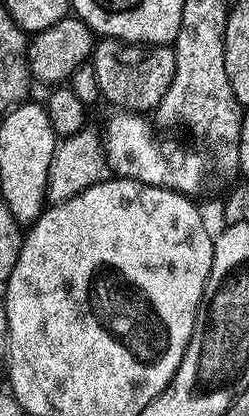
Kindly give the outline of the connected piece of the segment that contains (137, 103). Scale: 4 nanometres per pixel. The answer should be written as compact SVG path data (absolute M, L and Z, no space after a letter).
M101 39L94 44L91 63L95 67L95 79L99 79L102 98L117 105L118 110L142 115L156 110L157 104L167 95L171 79L175 79L175 55L167 45L142 45L122 43L116 39Z

